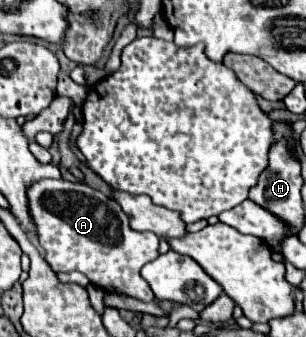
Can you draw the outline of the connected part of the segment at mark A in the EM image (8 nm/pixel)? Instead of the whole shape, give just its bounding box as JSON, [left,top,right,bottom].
[27,179,159,301]

